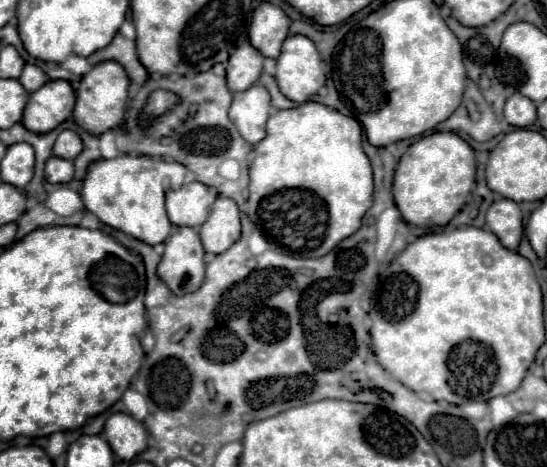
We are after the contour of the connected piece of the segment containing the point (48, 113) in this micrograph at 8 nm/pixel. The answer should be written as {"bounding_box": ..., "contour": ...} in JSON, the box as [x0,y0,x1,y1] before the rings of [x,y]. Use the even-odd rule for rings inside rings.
{"bounding_box":[22,80,76,134],"contour":[[[50,80],[30,94],[22,124],[36,134],[50,132],[72,114],[74,102],[76,92],[66,80]]]}

